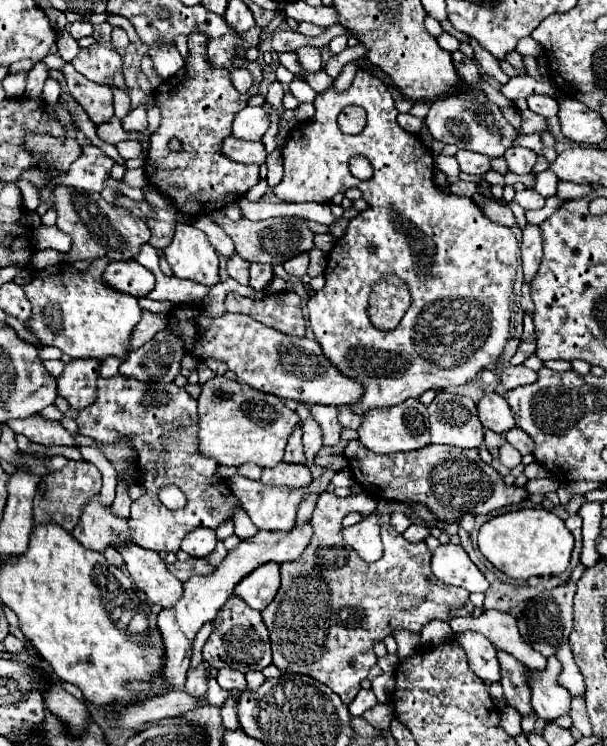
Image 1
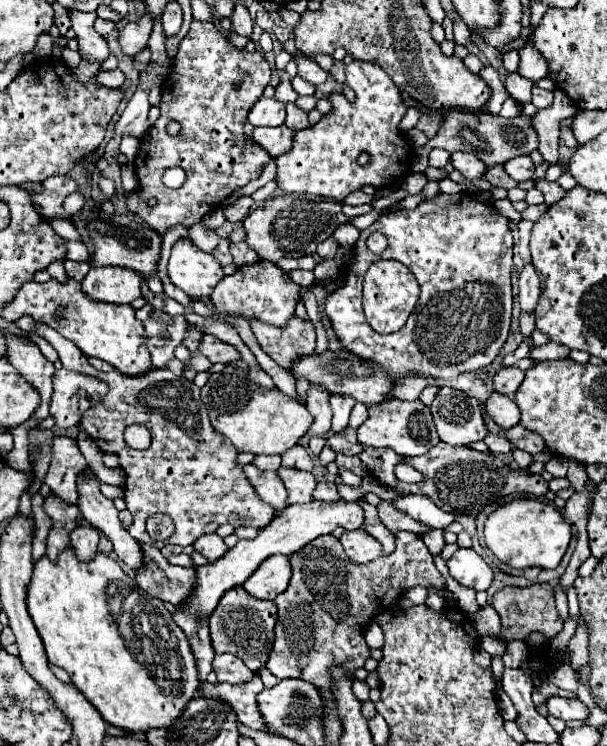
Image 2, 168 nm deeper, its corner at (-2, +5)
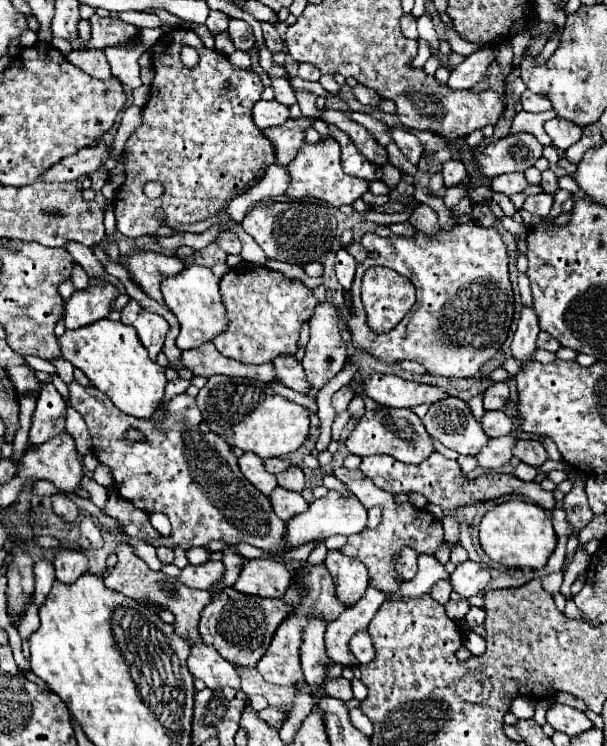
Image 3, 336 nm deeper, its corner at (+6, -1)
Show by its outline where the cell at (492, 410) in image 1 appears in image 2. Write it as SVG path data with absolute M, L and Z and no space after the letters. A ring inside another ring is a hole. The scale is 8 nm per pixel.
M492 392L490 398L486 400L486 412L504 430L508 430L520 422L520 412L518 412L516 402L498 392Z

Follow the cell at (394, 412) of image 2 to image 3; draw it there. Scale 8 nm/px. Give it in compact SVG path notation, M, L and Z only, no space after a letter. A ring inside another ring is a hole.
M366 402L366 414L360 418L356 428L346 440L346 448L350 454L356 456L370 456L370 454L388 454L404 464L420 464L432 452L432 438L428 436L422 420L408 408L394 408L386 410L386 406L378 406L374 402Z

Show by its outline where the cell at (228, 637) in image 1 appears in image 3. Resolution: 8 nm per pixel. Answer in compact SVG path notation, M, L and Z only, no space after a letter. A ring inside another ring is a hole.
M224 588L202 610L200 634L206 646L214 646L222 658L236 666L256 666L256 662L268 650L278 624L290 614L290 606L284 600L266 600L258 596L244 596L234 588Z

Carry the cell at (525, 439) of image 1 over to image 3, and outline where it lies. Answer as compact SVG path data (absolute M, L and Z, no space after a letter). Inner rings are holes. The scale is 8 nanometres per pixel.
M516 440L512 454L528 466L540 466L548 460L548 454L538 440Z

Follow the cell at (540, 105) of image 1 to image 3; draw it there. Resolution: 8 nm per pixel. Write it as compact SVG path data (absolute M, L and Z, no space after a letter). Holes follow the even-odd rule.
M530 90L522 92L520 104L522 104L522 108L524 108L526 112L546 112L546 110L552 108L552 104L550 104L548 98L544 98L544 96L540 96L540 94L532 94Z

